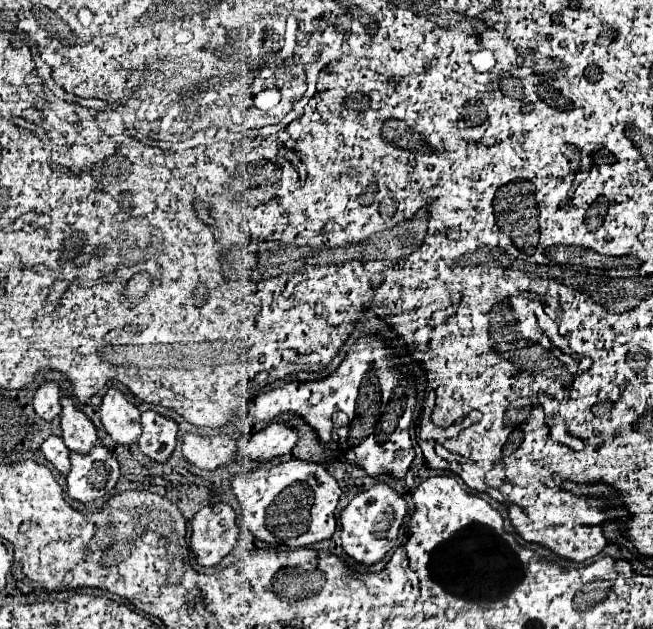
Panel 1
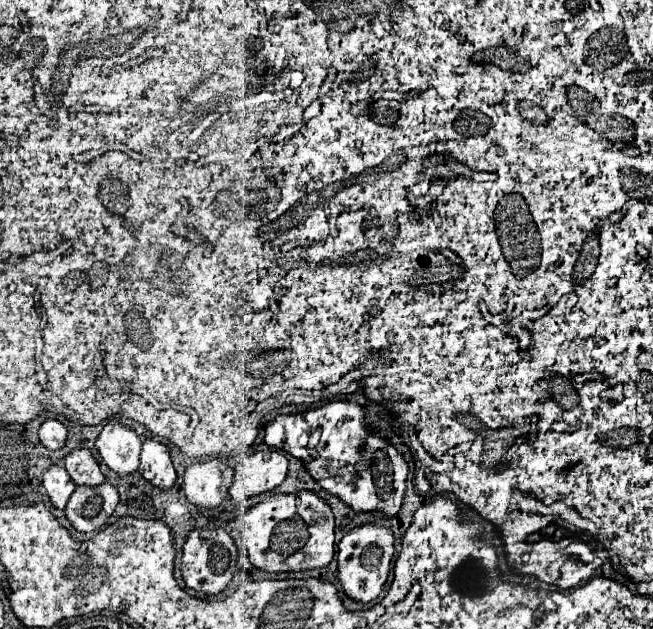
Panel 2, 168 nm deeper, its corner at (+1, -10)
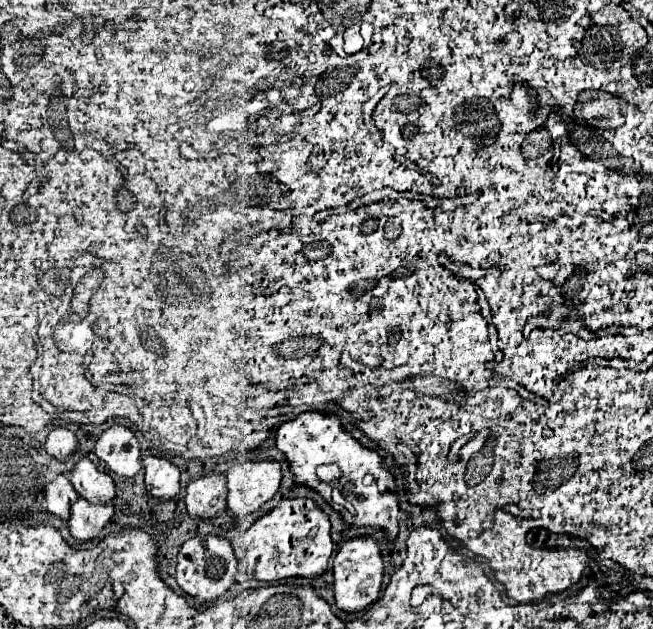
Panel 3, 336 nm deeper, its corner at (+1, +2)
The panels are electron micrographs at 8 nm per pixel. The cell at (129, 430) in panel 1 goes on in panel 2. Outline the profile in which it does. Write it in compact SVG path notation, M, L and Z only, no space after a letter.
M115 418L105 424L103 432L97 438L97 450L103 464L119 476L137 472L141 444L141 438L131 428L119 424Z

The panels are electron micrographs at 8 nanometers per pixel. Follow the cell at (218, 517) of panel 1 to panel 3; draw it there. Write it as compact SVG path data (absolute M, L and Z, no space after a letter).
M217 534L193 536L181 546L177 554L175 580L187 594L195 596L201 602L209 602L227 592L227 588L233 584L235 568L237 568L237 556L227 538L221 538Z

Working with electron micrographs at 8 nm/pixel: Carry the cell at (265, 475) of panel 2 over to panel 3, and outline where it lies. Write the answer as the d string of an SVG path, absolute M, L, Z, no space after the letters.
M245 460L227 470L227 508L239 518L259 510L281 484L281 464L277 460Z

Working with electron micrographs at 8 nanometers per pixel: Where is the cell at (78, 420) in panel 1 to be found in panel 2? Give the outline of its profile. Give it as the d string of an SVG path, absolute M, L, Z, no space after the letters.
M79 448L79 450L73 450L73 452L67 454L65 470L77 486L95 488L95 486L105 482L105 476L99 470L99 464L97 464L95 456L85 448Z

